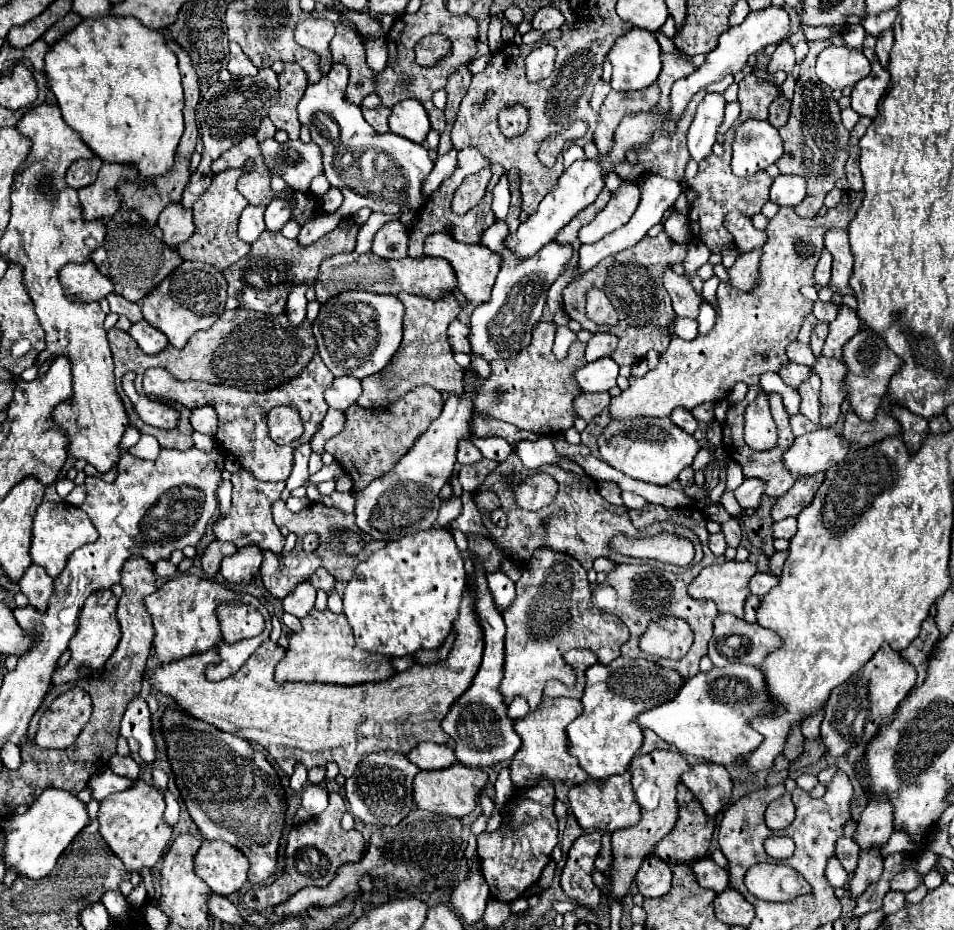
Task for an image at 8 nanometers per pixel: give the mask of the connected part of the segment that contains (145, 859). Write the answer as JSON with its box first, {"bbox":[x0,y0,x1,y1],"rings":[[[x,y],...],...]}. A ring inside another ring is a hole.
{"bbox":[98,780,172,872],"rings":[[[136,780],[136,784],[130,790],[110,794],[100,802],[98,810],[98,832],[106,840],[106,844],[112,848],[112,852],[124,862],[126,870],[142,872],[142,868],[152,868],[162,856],[166,846],[172,840],[172,826],[164,822],[164,796],[154,786]]]}

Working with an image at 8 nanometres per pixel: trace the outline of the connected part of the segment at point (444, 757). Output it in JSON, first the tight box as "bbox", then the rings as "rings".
{"bbox":[408,742,458,770],"rings":[[[432,742],[418,744],[414,750],[410,750],[408,760],[414,762],[420,770],[442,770],[458,762],[452,748],[442,744],[432,744]]]}

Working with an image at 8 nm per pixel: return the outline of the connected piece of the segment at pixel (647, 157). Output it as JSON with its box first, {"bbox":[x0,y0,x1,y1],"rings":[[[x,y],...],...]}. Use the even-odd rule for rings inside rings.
{"bbox":[626,90,706,180],"rings":[[[700,90],[692,100],[690,106],[686,108],[686,114],[678,120],[678,130],[674,136],[658,136],[650,146],[642,146],[642,150],[634,150],[630,158],[626,158],[632,166],[642,166],[644,174],[654,174],[654,176],[664,176],[672,180],[682,180],[684,178],[684,168],[690,158],[686,150],[686,132],[692,124],[698,104],[706,96],[706,90]]]}

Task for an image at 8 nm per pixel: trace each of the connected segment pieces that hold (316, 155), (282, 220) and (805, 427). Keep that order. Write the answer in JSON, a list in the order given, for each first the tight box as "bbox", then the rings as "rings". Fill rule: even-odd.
[{"bbox":[260,138,322,192],"rings":[[[270,138],[270,140],[260,142],[260,154],[264,158],[264,164],[266,164],[270,176],[280,176],[292,190],[308,192],[312,178],[322,174],[322,154],[314,142],[304,144],[302,140],[288,140],[288,142],[280,144],[274,138]]]},{"bbox":[266,198,292,232],"rings":[[[274,198],[274,202],[270,202],[266,206],[266,228],[272,230],[272,232],[280,232],[282,226],[290,220],[292,212],[290,212],[290,204],[286,200],[280,200],[280,198]]]},{"bbox":[790,414,816,436],"rings":[[[802,414],[790,416],[790,426],[792,426],[792,432],[796,436],[802,436],[806,432],[814,432],[816,430],[816,426],[812,422],[806,422],[806,418],[802,418]]]}]

